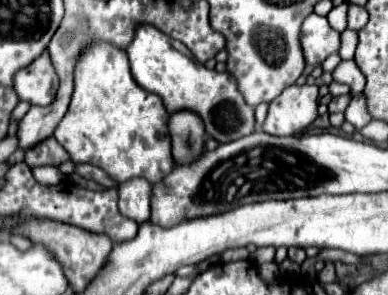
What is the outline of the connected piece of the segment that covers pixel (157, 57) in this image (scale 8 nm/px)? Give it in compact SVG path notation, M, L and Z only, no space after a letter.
M146 23L136 25L134 39L128 45L126 53L136 83L142 89L160 95L168 113L178 111L180 107L198 111L206 125L206 133L212 135L218 143L228 143L254 131L254 109L244 103L236 79L228 73L206 69L204 63L198 63L182 43L164 35L156 27Z

